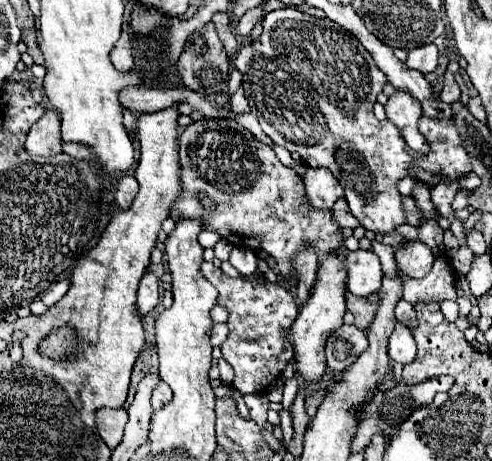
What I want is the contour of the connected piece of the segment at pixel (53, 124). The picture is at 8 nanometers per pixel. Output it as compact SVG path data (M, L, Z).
M45 110L43 118L37 120L25 140L25 148L31 154L53 156L61 152L61 116L55 110Z

